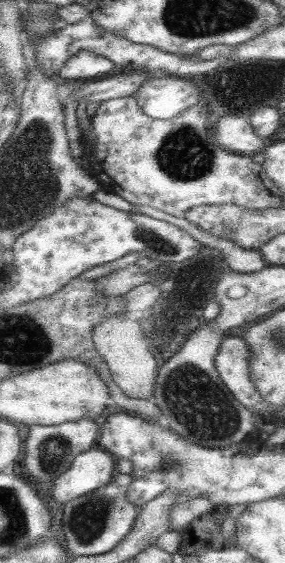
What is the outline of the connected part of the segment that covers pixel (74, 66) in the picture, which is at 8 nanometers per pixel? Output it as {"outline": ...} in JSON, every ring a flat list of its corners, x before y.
{"outline":[[79,50,57,70,57,79,59,81,87,80,93,76,101,76,101,74,109,72,113,65,112,62,97,54]]}

